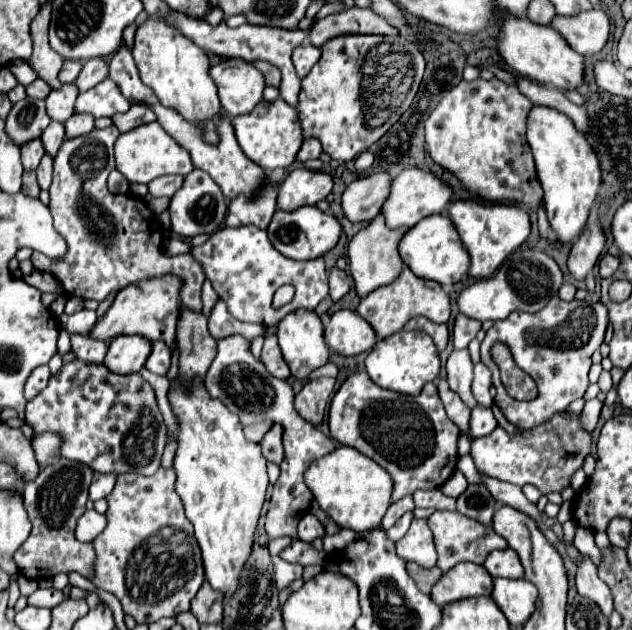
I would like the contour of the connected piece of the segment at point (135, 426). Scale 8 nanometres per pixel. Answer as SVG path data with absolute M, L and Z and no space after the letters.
M73 360L69 364L63 364L61 372L57 376L51 376L47 388L27 402L25 420L29 426L33 426L35 434L59 432L63 436L61 456L69 460L79 460L91 466L95 472L135 472L149 476L155 474L161 466L161 454L167 440L167 426L157 408L155 392L151 384L141 378L141 374L115 376L113 372L107 372L103 364L99 364L99 368L85 368L85 364Z

